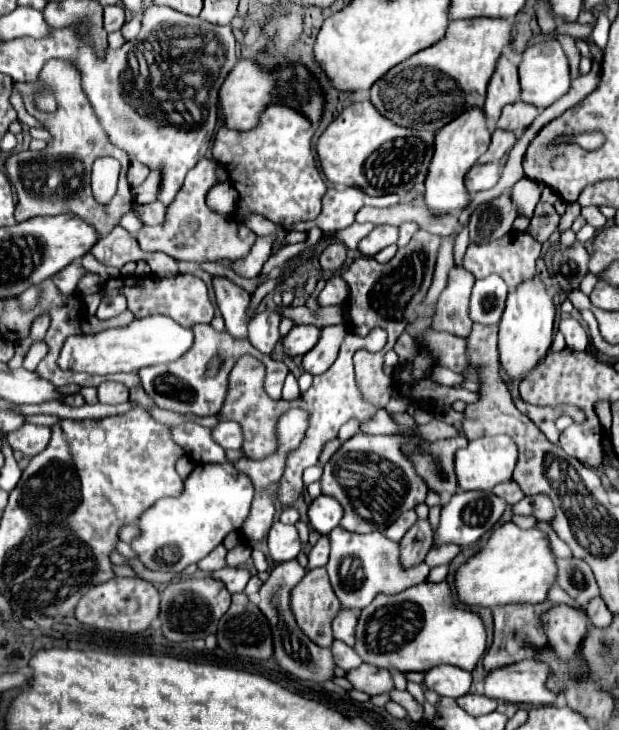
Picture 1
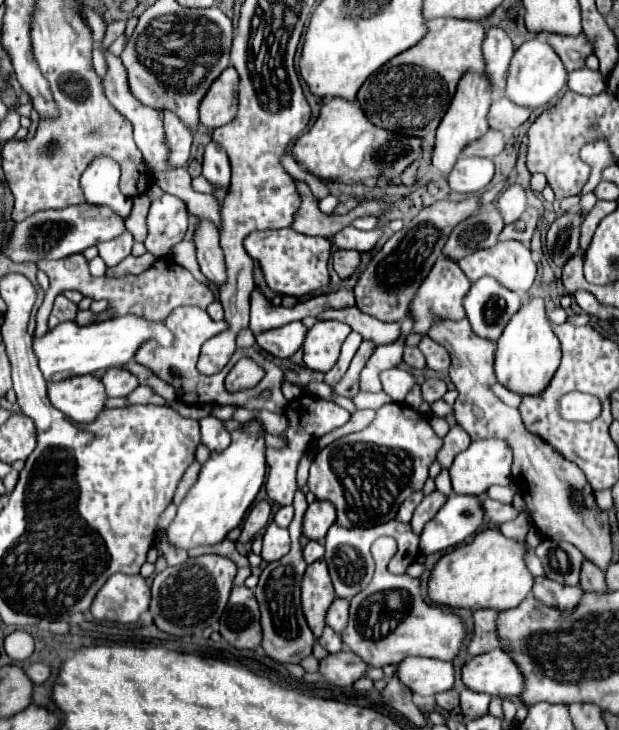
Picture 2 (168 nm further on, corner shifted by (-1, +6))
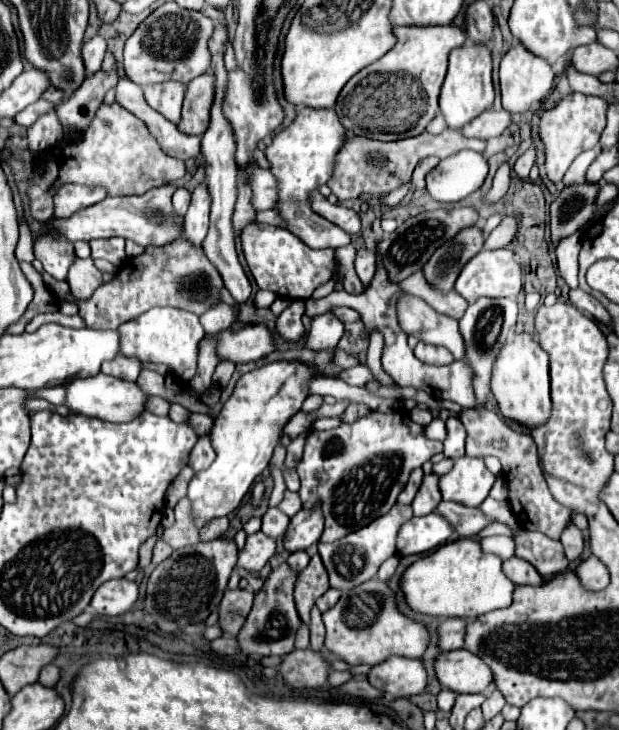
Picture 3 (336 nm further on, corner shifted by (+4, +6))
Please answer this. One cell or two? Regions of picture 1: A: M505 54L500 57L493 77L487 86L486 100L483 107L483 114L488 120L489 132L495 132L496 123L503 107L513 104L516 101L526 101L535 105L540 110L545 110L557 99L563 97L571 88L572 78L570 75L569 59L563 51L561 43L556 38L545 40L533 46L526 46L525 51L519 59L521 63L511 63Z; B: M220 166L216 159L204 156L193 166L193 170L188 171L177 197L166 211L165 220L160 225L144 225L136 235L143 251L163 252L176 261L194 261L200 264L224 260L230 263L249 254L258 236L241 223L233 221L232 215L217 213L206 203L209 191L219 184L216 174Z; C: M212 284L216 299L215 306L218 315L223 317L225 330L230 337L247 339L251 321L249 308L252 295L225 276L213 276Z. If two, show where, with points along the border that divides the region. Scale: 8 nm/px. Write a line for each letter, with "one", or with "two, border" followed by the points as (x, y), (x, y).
A: two, border (517, 63), (518, 82), (520, 100)
B: one
C: one

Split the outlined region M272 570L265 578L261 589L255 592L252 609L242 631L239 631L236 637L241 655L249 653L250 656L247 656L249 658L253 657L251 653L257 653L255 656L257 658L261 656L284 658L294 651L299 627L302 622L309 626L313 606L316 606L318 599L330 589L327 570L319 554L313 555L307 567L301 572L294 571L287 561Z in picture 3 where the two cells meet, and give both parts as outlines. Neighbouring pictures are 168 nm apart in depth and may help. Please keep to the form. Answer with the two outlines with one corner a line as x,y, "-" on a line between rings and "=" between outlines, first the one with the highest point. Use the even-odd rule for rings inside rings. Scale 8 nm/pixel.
319,554
313,555
305,569
299,572
294,589
294,601
298,615
305,625
310,624
310,612
317,601
330,589
327,570
=
287,561
272,570
265,578
261,589
255,592
252,609
242,631
239,631
236,637
241,655
249,653
250,656
247,656
249,658
253,657
251,653
257,653
255,656
257,658
261,656
284,658
289,655
291,651
294,651
295,637
302,624
294,601
294,589
299,572
294,571

